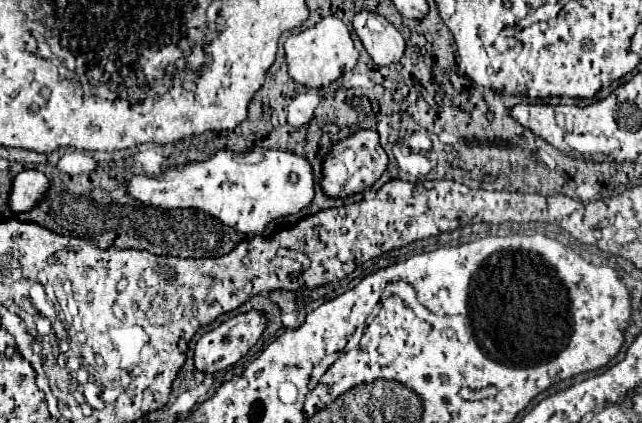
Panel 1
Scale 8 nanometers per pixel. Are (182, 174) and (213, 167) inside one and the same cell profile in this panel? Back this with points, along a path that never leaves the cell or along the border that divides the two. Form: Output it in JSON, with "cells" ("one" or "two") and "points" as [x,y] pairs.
{"cells":"one","points":[[200,167]]}

